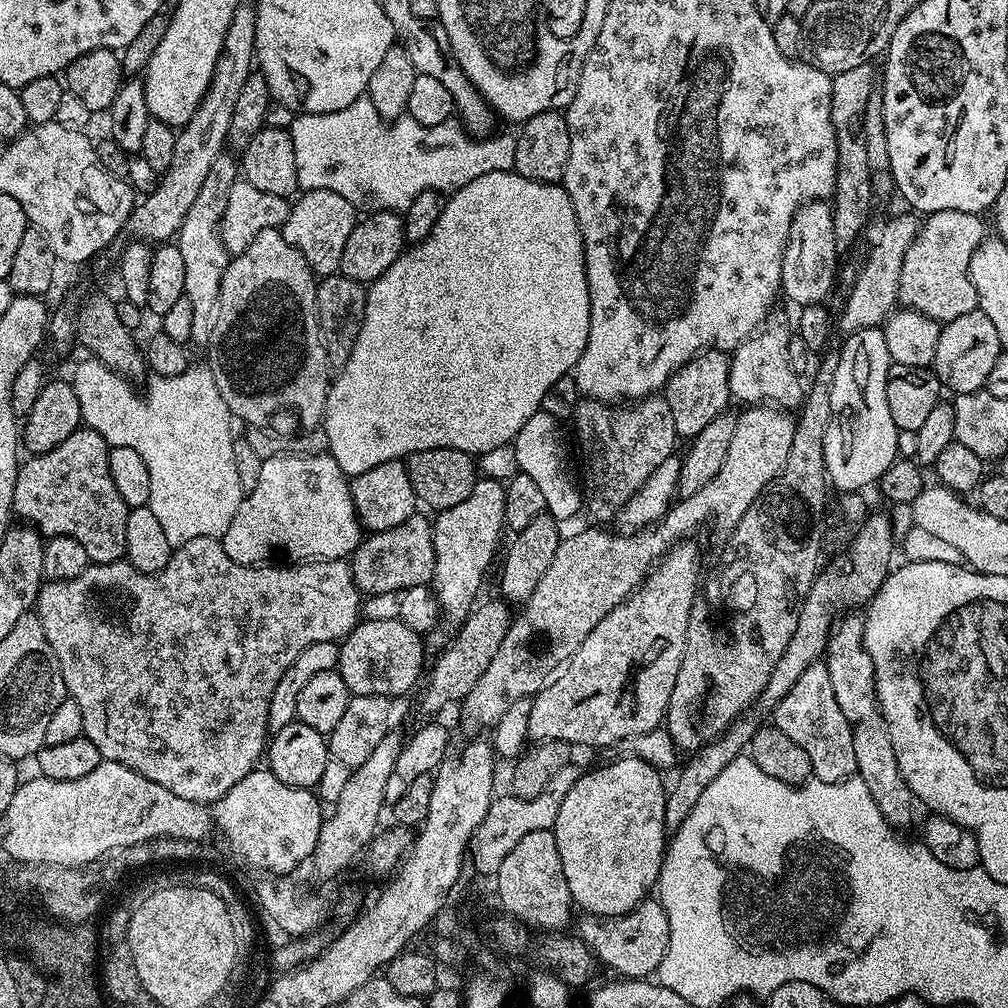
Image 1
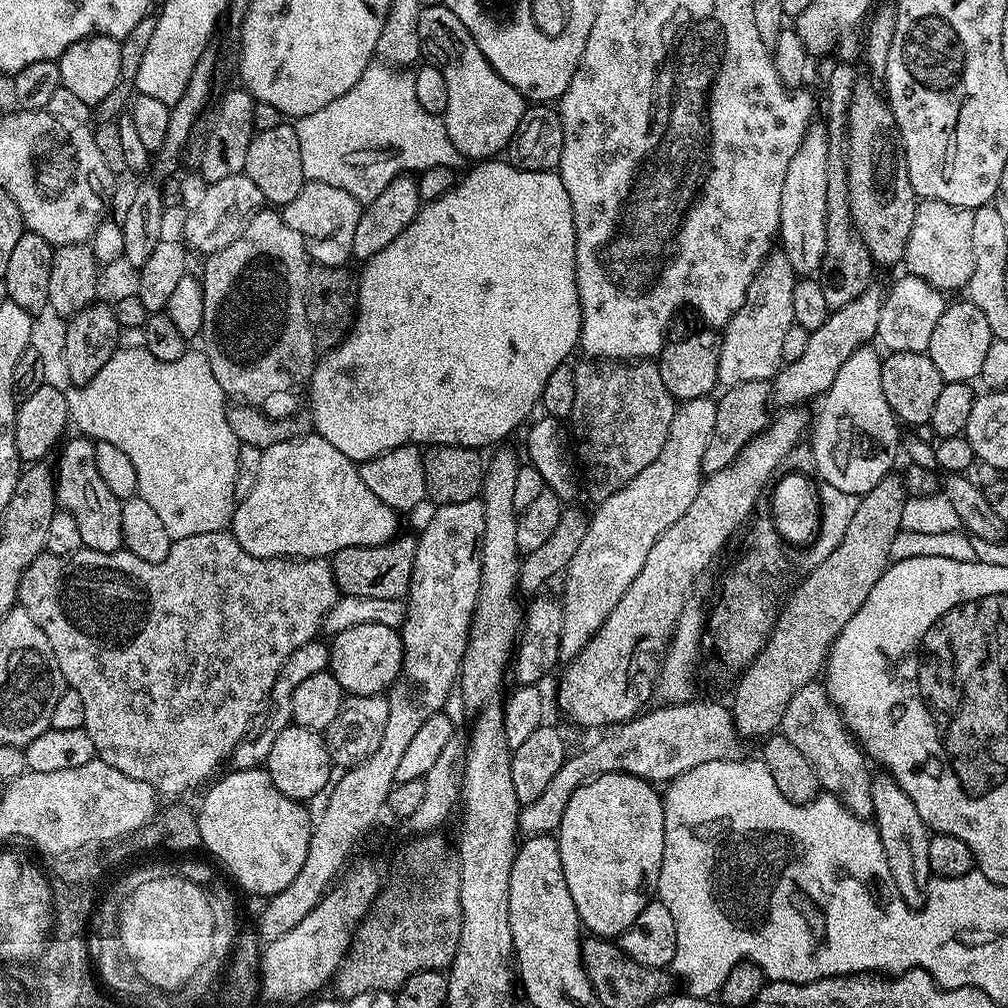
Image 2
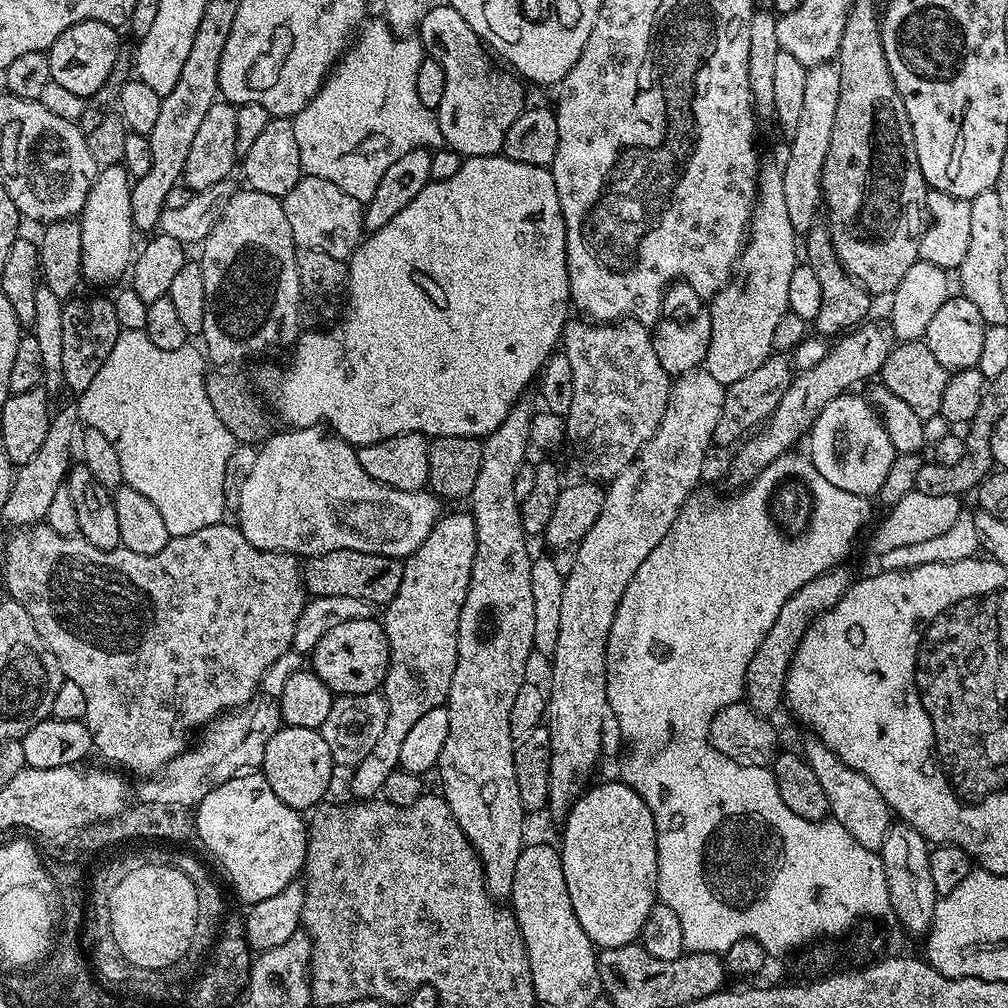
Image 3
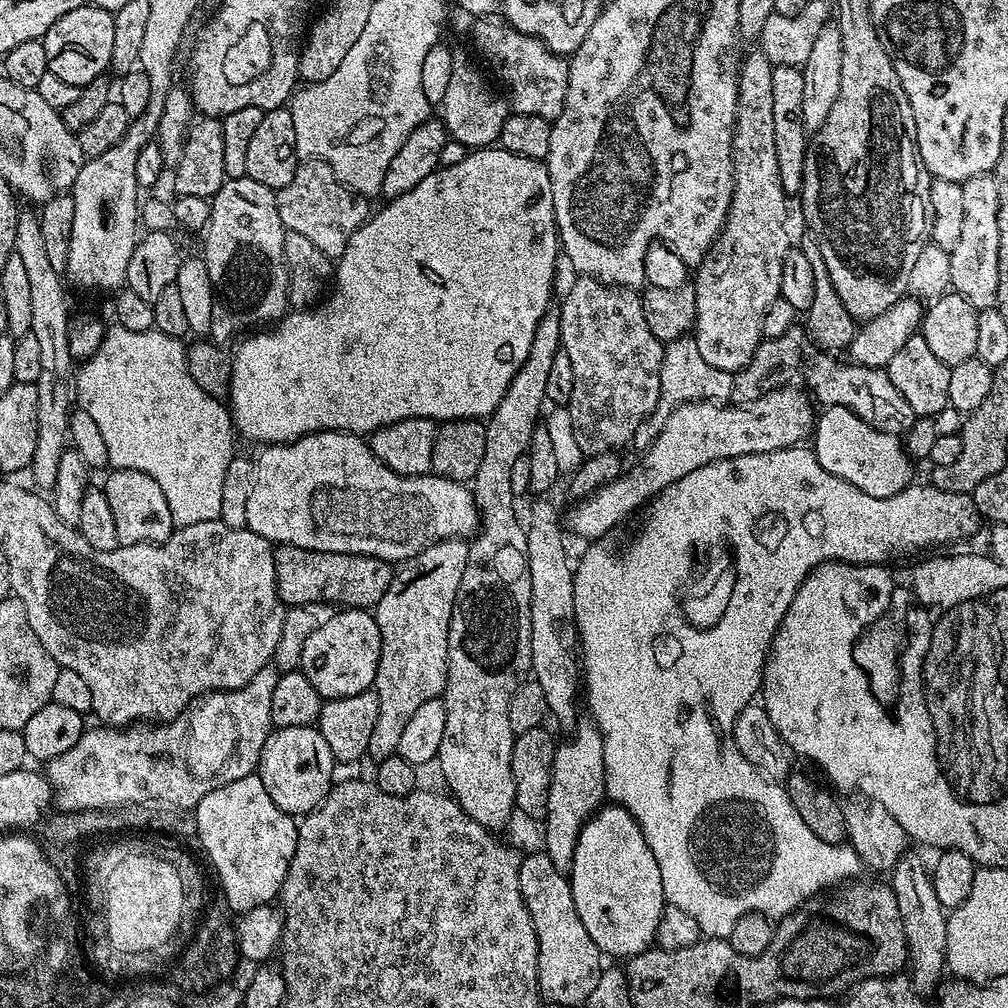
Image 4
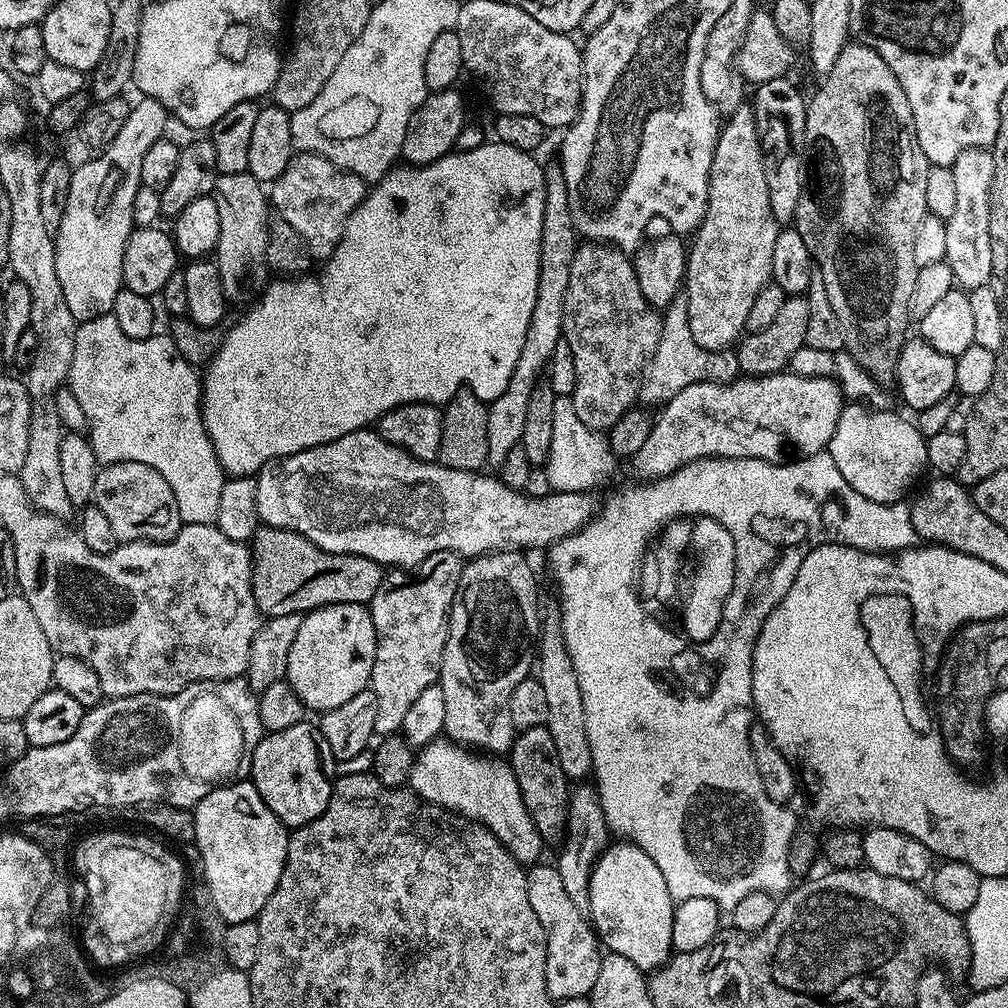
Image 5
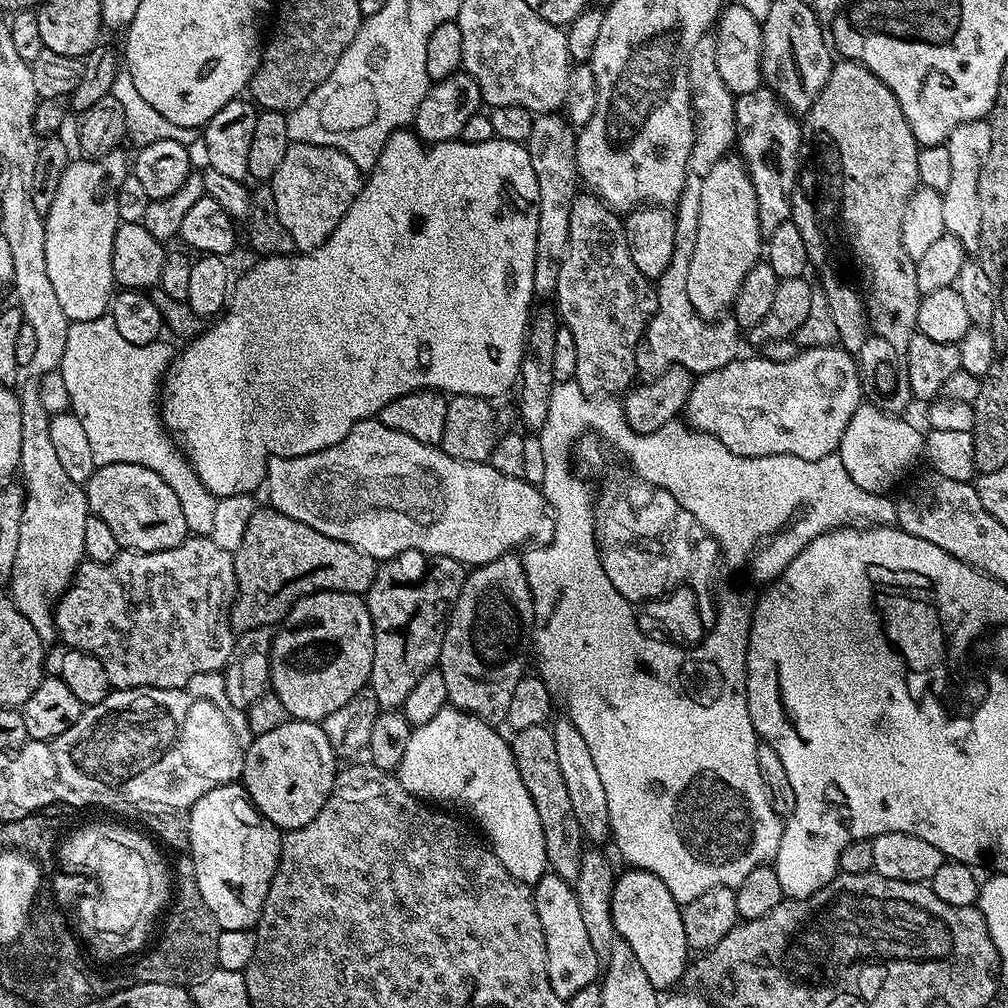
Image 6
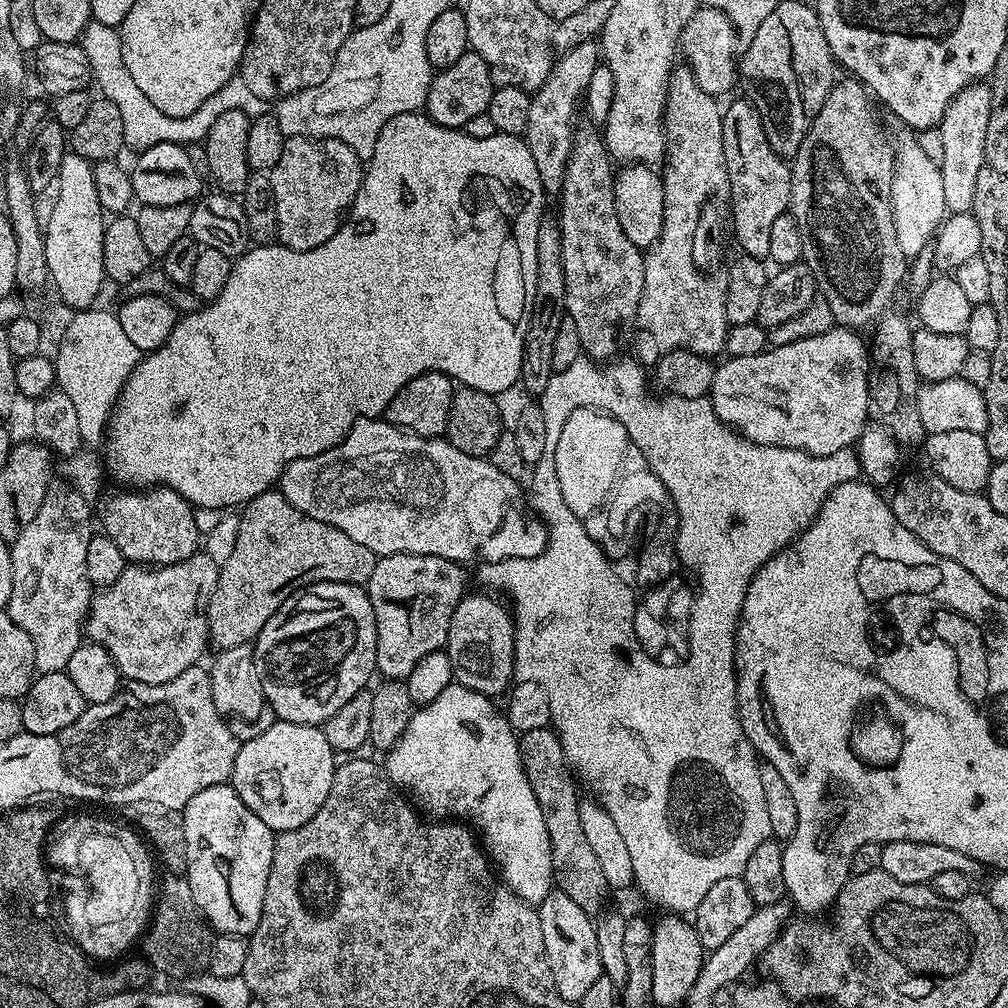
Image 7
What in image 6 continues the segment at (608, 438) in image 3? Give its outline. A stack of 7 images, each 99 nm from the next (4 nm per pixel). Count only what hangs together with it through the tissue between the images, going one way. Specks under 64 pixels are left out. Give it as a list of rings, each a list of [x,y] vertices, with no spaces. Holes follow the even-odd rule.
[[[591,194],[577,195],[574,206],[570,210],[570,242],[566,246],[566,258],[562,258],[562,270],[558,270],[558,282],[556,283],[556,291],[554,293],[555,300],[554,308],[558,313],[559,319],[562,321],[563,327],[568,328],[570,334],[574,334],[574,347],[578,350],[578,366],[576,367],[575,379],[578,387],[586,395],[593,398],[612,398],[617,394],[629,391],[638,376],[636,371],[636,353],[644,339],[644,333],[648,330],[648,323],[652,321],[652,316],[656,312],[656,289],[653,281],[644,277],[642,270],[638,270],[638,266],[634,266],[634,258],[630,258],[630,246],[626,242],[623,219],[597,196]]]

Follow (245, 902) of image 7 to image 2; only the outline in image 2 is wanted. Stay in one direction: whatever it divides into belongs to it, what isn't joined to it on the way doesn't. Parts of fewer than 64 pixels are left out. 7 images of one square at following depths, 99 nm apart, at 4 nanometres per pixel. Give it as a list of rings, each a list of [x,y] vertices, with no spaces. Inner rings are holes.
[[[263,767],[225,771],[208,790],[196,817],[201,845],[224,863],[225,870],[236,879],[237,889],[261,898],[286,890],[306,862],[314,823],[304,809],[307,807],[286,798]]]

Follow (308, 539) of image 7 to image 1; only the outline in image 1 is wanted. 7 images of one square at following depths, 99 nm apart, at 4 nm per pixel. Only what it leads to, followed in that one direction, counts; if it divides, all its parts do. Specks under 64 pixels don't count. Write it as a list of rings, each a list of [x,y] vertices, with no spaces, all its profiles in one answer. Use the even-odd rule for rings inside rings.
[[[417,514],[406,518],[394,530],[365,535],[350,557],[356,588],[365,597],[390,594],[390,590],[406,590],[406,586],[431,585],[434,574],[434,538],[432,520]]]

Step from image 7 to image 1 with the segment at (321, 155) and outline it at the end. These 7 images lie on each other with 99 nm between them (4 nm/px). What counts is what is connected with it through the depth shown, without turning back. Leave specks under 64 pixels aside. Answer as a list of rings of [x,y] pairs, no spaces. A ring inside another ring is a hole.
[[[310,190],[301,191],[299,195],[291,201],[288,209],[288,217],[283,226],[284,237],[290,246],[294,246],[306,258],[308,265],[312,267],[313,273],[317,277],[335,276],[339,273],[342,262],[342,250],[346,246],[346,241],[350,239],[350,230],[354,230],[358,219],[358,210],[342,194],[334,194],[334,190]]]

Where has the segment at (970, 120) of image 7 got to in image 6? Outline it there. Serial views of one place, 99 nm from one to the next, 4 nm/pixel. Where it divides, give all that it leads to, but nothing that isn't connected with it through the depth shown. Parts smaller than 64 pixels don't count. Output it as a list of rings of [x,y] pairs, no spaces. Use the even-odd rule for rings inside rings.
[[[987,119],[971,120],[954,129],[946,141],[950,150],[950,183],[942,193],[942,222],[945,233],[958,242],[962,242],[965,253],[976,254],[980,251],[980,231],[982,230],[982,210],[978,206],[978,178],[982,174],[982,166],[986,162],[986,154],[990,154],[990,123]]]

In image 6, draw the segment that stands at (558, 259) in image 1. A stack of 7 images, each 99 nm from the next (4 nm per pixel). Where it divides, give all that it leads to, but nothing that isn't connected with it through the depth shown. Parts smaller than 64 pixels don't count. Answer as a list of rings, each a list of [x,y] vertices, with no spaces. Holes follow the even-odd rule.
[[[401,130],[390,134],[386,146],[382,146],[382,154],[378,154],[378,162],[367,173],[366,179],[361,183],[358,198],[354,198],[350,210],[346,210],[342,222],[338,222],[334,234],[330,234],[327,242],[321,248],[315,248],[313,252],[289,254],[286,256],[266,256],[257,259],[257,264],[237,284],[235,281],[234,291],[230,296],[230,303],[227,305],[223,315],[215,322],[209,323],[200,335],[195,336],[193,340],[187,341],[181,347],[184,348],[181,352],[179,349],[178,355],[173,359],[172,365],[168,368],[168,375],[164,377],[162,385],[162,419],[165,428],[175,437],[179,447],[186,453],[188,460],[192,464],[192,469],[198,474],[198,478],[202,482],[202,486],[206,486],[206,490],[210,490],[212,496],[219,498],[229,496],[230,494],[255,493],[257,491],[255,488],[259,484],[261,487],[265,483],[268,474],[268,462],[272,457],[305,456],[306,454],[314,454],[318,450],[326,450],[330,446],[342,442],[342,438],[346,438],[346,434],[350,434],[350,430],[358,421],[379,417],[382,406],[394,402],[394,398],[398,398],[402,394],[410,394],[423,388],[431,388],[445,394],[459,394],[462,396],[493,398],[492,396],[502,395],[511,384],[513,387],[517,383],[520,374],[520,363],[524,357],[524,341],[530,323],[530,313],[533,311],[534,250],[536,249],[537,238],[538,178],[534,174],[534,166],[530,166],[530,154],[525,145],[495,138],[490,142],[478,142],[477,144],[467,144],[465,140],[457,138],[455,140],[447,140],[441,144],[427,145],[412,130]]]

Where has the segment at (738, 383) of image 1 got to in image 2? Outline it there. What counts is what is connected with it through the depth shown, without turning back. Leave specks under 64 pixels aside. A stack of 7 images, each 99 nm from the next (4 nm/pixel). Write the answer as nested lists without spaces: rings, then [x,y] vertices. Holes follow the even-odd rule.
[[[776,250],[769,255],[750,282],[742,306],[722,329],[716,379],[721,385],[724,384],[725,389],[740,382],[771,381],[780,371],[784,364],[782,341],[786,330],[790,330],[790,326],[796,322],[794,286],[797,279],[796,272],[784,257],[783,251]]]

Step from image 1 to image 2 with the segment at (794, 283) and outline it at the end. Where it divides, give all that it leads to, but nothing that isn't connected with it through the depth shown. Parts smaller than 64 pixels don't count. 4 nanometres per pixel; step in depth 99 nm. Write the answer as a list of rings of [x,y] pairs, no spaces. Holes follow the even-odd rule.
[[[814,122],[798,146],[798,154],[790,160],[786,168],[786,178],[782,181],[782,210],[780,211],[780,231],[778,244],[784,257],[796,272],[797,277],[812,278],[819,273],[822,258],[826,254],[826,170],[828,169],[828,129],[823,123]]]

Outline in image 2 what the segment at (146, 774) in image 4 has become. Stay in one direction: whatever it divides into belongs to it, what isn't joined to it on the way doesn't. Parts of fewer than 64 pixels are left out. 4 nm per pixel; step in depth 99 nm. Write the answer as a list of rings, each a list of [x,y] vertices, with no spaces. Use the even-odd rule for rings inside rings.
[[[317,638],[306,642],[306,646],[294,650],[294,654],[290,654],[290,658],[286,658],[286,662],[272,687],[270,700],[271,703],[274,702],[276,705],[272,709],[269,707],[267,710],[261,710],[253,718],[248,732],[244,735],[243,740],[240,741],[240,745],[233,750],[230,757],[230,764],[233,769],[259,768],[267,761],[270,750],[274,746],[274,738],[278,738],[280,731],[292,724],[292,699],[298,682],[310,678],[310,674],[318,674],[329,667],[328,653],[330,648],[325,641],[324,644],[322,641],[323,639]]]

